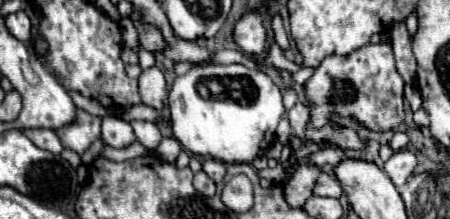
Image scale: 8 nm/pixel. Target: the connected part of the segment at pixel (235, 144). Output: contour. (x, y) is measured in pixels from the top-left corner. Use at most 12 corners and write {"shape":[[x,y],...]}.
{"shape":[[243,64],[201,66],[169,92],[195,156],[251,164],[287,114]]}

